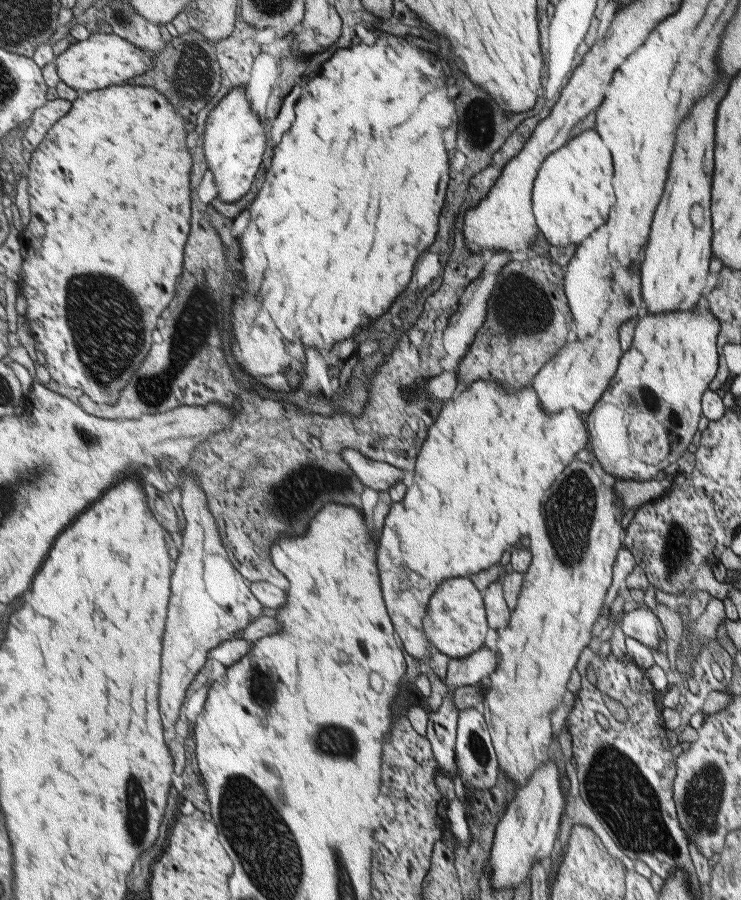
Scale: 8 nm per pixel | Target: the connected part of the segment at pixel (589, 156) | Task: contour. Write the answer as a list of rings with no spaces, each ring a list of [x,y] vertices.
[[[588,128],[570,139],[561,147],[547,155],[539,169],[536,170],[531,191],[531,208],[539,228],[550,246],[579,245],[608,219],[609,209],[616,202],[612,189],[612,158],[609,149],[604,145],[594,129]]]

